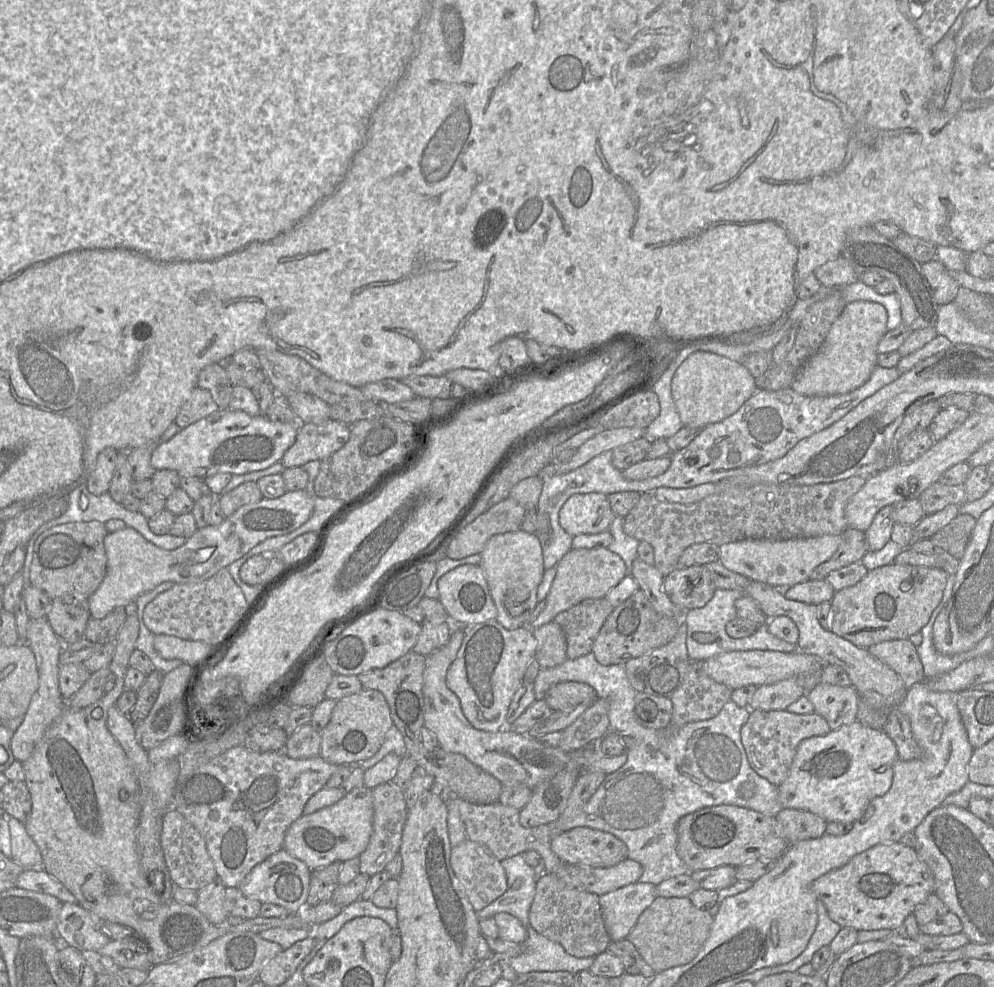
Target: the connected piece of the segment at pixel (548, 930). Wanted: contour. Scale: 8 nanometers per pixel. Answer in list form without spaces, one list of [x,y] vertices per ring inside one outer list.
[[[545,872],[538,877],[528,917],[537,933],[559,943],[576,958],[596,957],[612,942],[605,928],[599,896],[568,887],[555,873]]]

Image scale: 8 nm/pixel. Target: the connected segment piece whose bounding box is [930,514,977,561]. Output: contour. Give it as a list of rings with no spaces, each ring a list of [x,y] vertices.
[[[959,514],[948,525],[930,537],[933,544],[959,561],[963,558],[977,520],[969,514]]]

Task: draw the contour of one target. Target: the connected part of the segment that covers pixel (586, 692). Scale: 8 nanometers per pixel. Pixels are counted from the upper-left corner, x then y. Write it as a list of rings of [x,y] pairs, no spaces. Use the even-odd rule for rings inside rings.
[[[566,681],[551,686],[544,700],[553,711],[567,710],[580,704],[591,705],[598,698],[596,691],[587,683]]]

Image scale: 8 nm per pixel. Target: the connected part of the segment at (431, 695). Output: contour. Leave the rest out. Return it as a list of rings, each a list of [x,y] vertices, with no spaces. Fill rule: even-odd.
[[[454,630],[448,643],[426,656],[423,672],[424,727],[434,733],[438,745],[446,752],[458,753],[497,778],[503,787],[526,785],[534,789],[562,770],[602,771],[606,775],[619,769],[627,760],[626,751],[609,757],[599,749],[599,742],[564,751],[558,746],[548,746],[526,734],[519,734],[510,727],[497,732],[486,732],[474,728],[461,709],[459,698],[446,685],[446,674],[464,638],[463,630]]]

